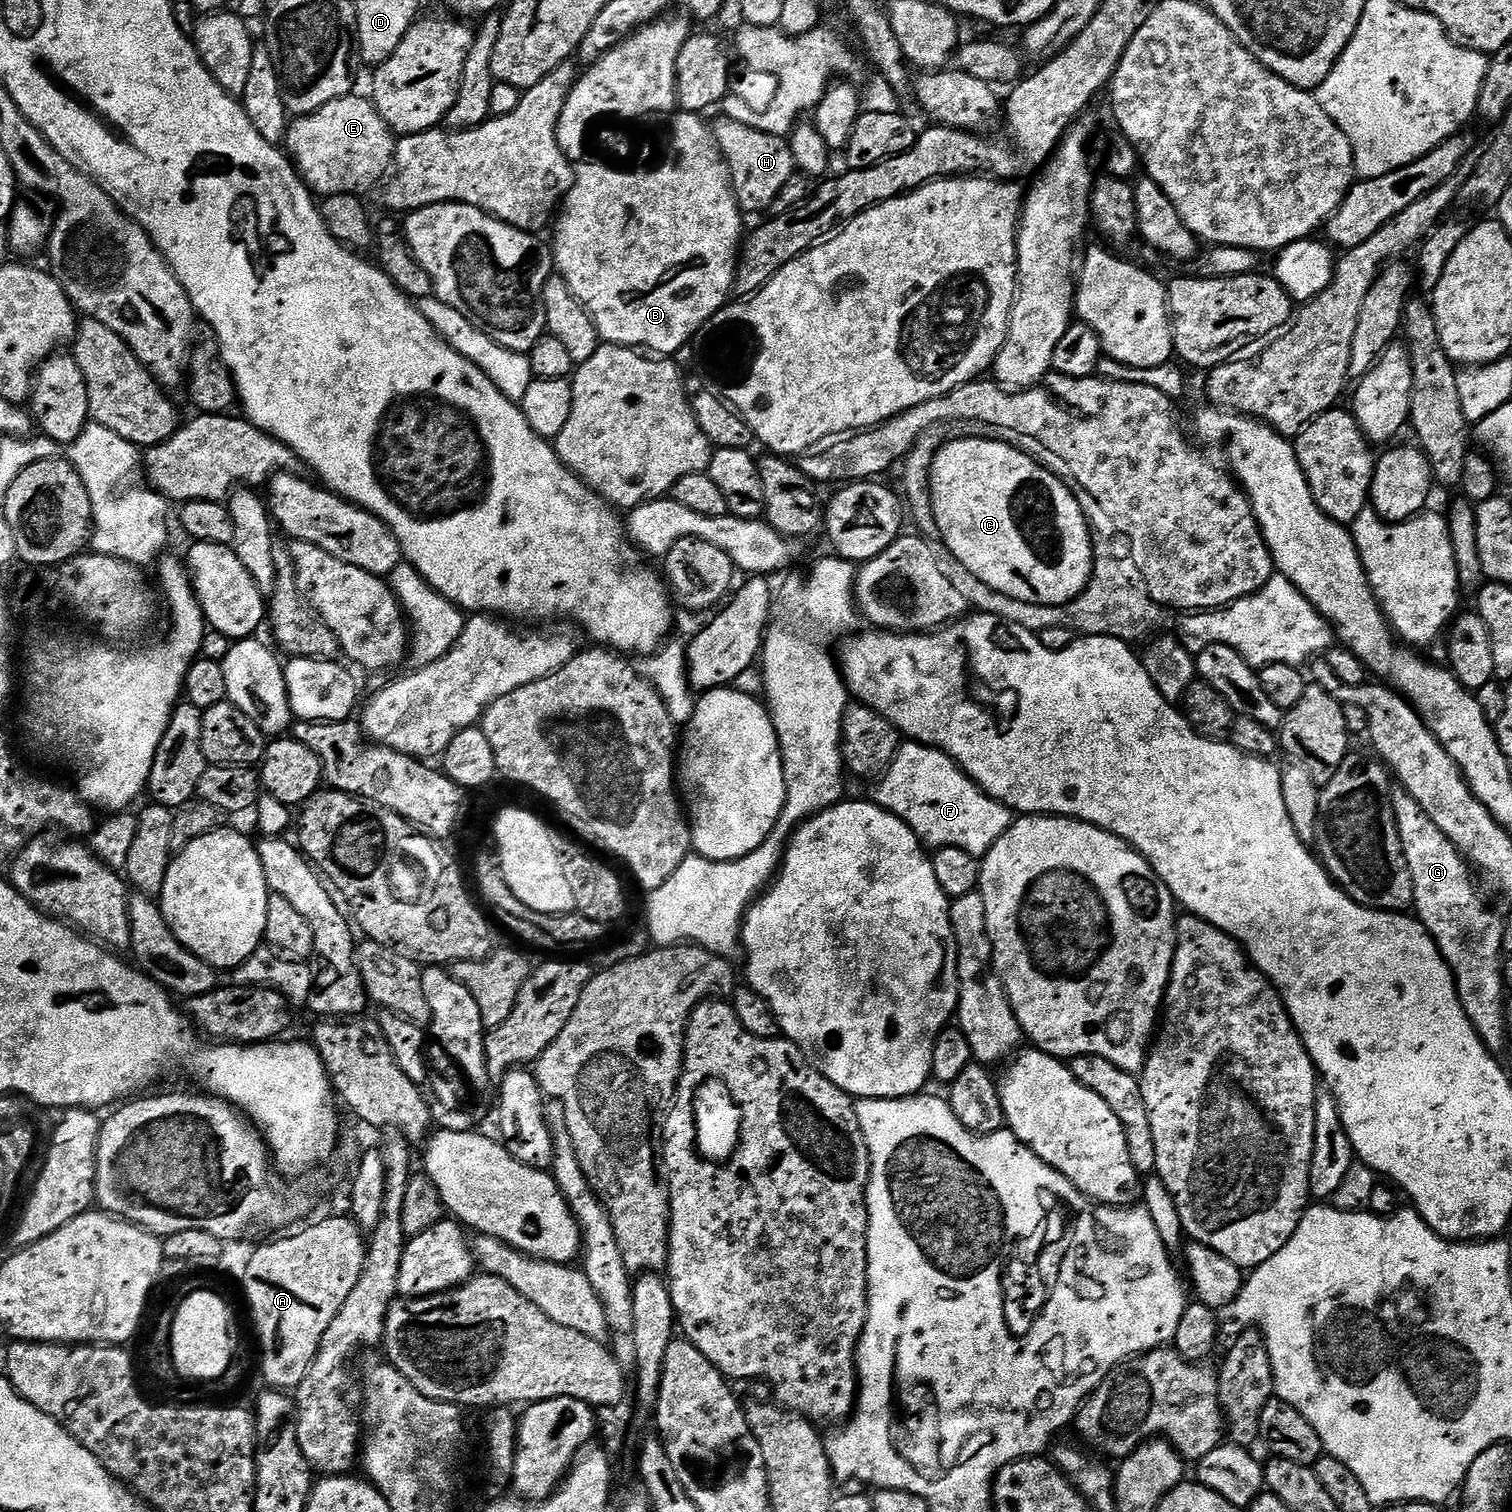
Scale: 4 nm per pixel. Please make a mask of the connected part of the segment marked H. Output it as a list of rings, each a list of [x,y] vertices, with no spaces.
[[[721,115],[719,119],[711,121],[712,133],[732,172],[732,187],[738,204],[748,214],[771,209],[782,186],[786,186],[797,171],[789,141],[782,136],[754,130],[754,126],[746,126],[729,116]]]

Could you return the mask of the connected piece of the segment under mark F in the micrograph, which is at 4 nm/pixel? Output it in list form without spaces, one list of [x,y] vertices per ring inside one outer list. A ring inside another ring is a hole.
[[[901,743],[880,782],[875,803],[902,818],[921,844],[932,850],[958,846],[982,858],[1014,823],[1013,809],[987,796],[948,755],[927,744]]]

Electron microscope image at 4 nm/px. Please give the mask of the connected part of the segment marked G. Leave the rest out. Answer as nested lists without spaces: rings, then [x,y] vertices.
[[[1401,786],[1392,789],[1392,809],[1398,822],[1398,834],[1402,838],[1402,850],[1406,854],[1406,862],[1410,866],[1410,874],[1414,882],[1414,905],[1415,915],[1418,917],[1425,930],[1432,935],[1440,952],[1444,955],[1444,961],[1450,966],[1452,975],[1456,978],[1456,992],[1460,995],[1460,1001],[1464,1007],[1464,1013],[1470,1018],[1485,1046],[1493,1054],[1500,1054],[1500,1051],[1508,1044],[1510,1030],[1506,1026],[1506,1014],[1504,1006],[1504,965],[1502,953],[1504,951],[1504,925],[1503,919],[1499,920],[1490,909],[1484,905],[1472,876],[1468,873],[1469,865],[1461,851],[1452,844],[1446,836],[1430,820],[1429,814],[1414,800],[1410,793]]]

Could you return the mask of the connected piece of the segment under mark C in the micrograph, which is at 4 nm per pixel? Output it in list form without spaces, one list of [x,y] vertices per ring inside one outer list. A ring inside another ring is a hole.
[[[975,434],[952,438],[936,451],[928,475],[928,489],[940,540],[948,547],[947,555],[962,562],[974,578],[982,578],[995,592],[1056,608],[1078,598],[1091,582],[1092,534],[1076,500],[1077,493],[1068,489],[1050,469],[1032,459],[1036,458],[995,438],[983,440]]]

